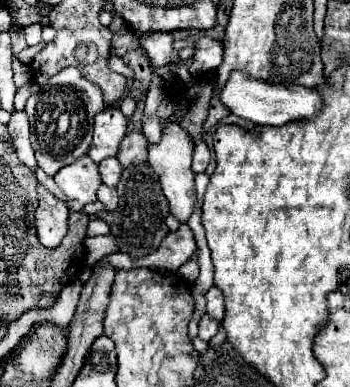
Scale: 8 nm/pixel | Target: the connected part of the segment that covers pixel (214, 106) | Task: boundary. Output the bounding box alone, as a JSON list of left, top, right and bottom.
[203,95,229,131]

